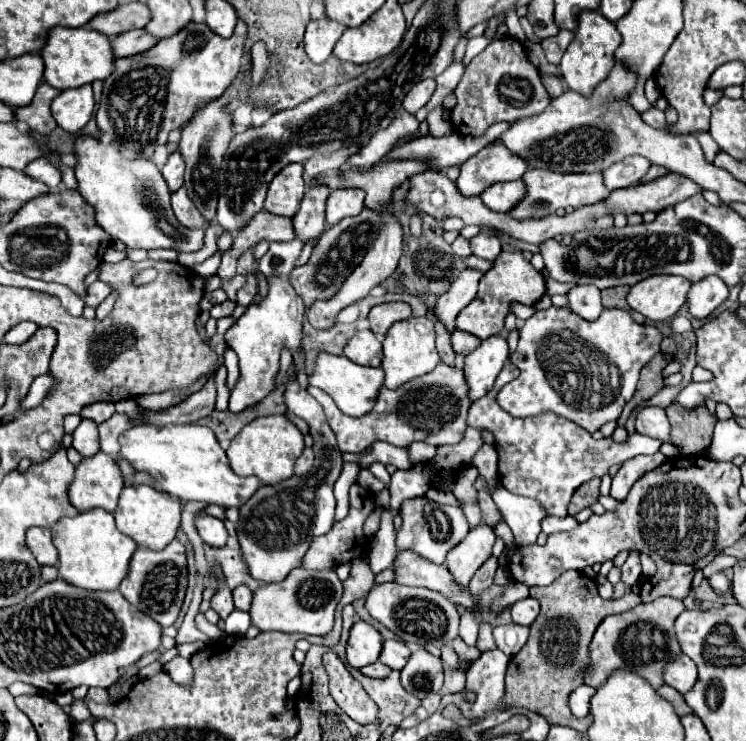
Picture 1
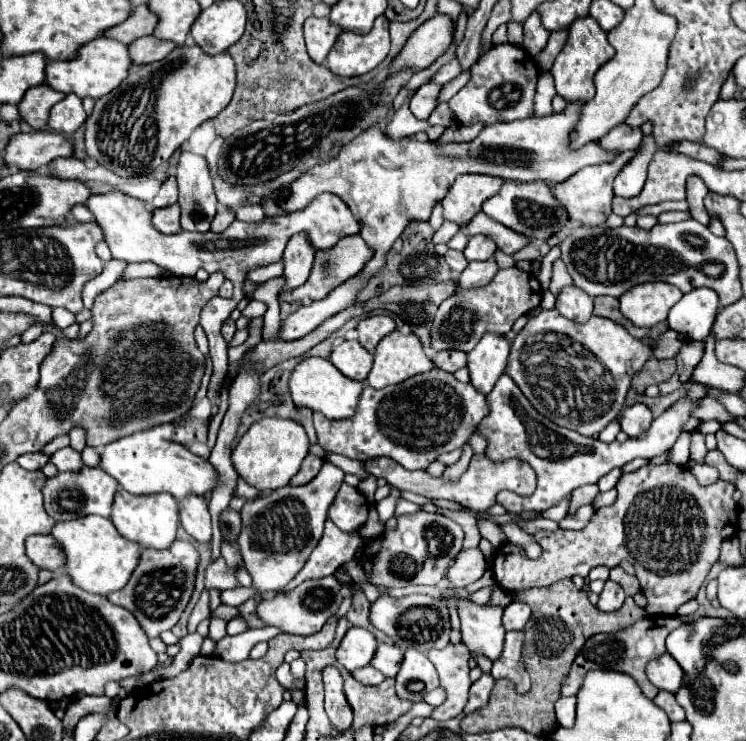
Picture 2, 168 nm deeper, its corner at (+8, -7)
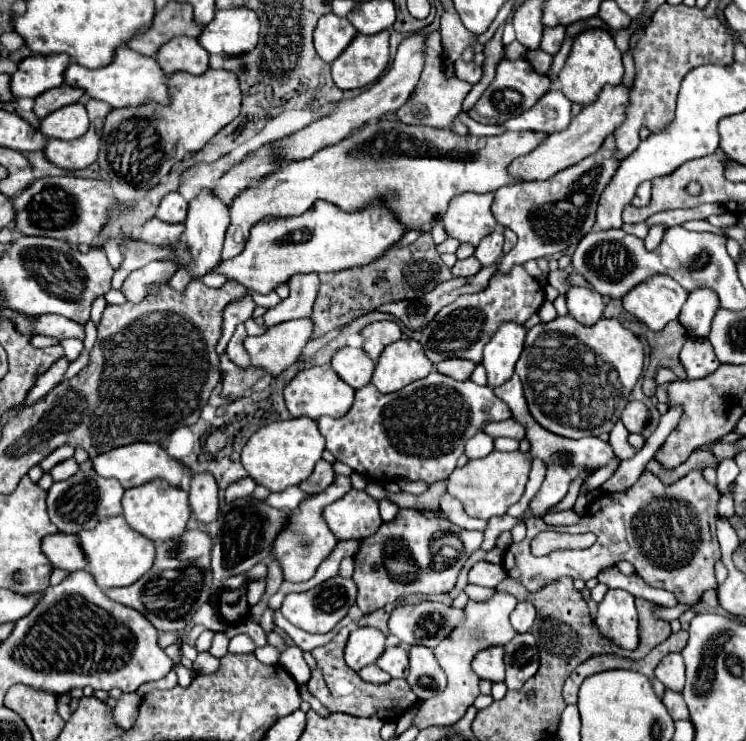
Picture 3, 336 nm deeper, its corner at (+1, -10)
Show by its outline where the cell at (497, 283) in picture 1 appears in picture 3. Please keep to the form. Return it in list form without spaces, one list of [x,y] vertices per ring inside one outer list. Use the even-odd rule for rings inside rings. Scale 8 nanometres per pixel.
[[[515,265],[509,273],[499,273],[491,277],[487,289],[475,295],[461,295],[455,303],[443,307],[435,319],[419,333],[419,343],[425,349],[425,355],[433,361],[445,361],[451,357],[461,357],[479,363],[481,351],[491,335],[499,329],[499,323],[525,323],[545,301],[545,291],[541,283],[531,277],[521,265]]]

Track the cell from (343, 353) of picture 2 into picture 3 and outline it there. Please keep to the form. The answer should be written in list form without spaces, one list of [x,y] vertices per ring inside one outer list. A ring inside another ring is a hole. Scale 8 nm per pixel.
[[[353,347],[339,349],[339,353],[333,355],[331,367],[353,389],[365,387],[375,371],[375,363],[371,361],[371,357],[363,349],[353,349]]]

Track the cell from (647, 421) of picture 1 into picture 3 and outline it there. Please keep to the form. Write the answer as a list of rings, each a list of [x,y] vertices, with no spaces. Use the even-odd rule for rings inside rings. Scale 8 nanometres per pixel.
[[[631,401],[621,417],[623,425],[627,427],[629,433],[643,433],[647,421],[649,421],[649,407],[639,403],[639,401]]]

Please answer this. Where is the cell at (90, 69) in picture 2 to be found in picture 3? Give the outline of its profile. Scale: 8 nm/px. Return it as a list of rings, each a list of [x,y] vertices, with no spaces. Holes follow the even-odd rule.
[[[117,47],[109,65],[99,69],[85,69],[81,65],[71,63],[65,71],[65,83],[69,87],[83,89],[91,99],[103,101],[111,107],[129,107],[129,105],[143,105],[145,101],[153,99],[157,103],[169,103],[167,87],[165,87],[165,73],[159,69],[153,57],[139,55],[129,47]]]

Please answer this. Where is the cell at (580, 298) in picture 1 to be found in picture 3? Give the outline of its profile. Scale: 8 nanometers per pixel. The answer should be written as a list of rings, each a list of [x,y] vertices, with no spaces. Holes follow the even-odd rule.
[[[571,287],[567,291],[567,309],[581,325],[595,325],[603,317],[605,299],[589,287]]]

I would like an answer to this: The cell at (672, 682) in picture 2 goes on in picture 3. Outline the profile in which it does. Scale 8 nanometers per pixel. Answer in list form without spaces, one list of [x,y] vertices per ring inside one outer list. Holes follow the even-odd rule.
[[[671,653],[661,659],[659,667],[655,669],[657,679],[671,691],[683,691],[685,685],[685,663],[681,653]]]

